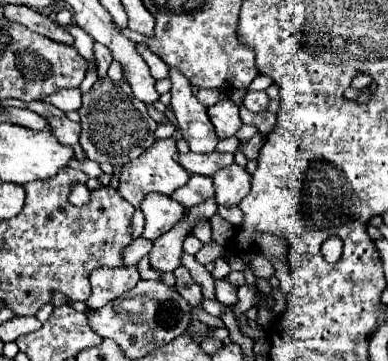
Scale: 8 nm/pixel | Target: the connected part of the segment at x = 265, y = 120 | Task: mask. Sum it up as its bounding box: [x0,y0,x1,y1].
[239,107,275,135]

